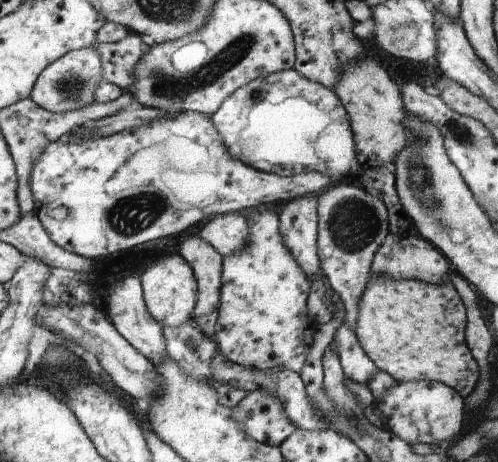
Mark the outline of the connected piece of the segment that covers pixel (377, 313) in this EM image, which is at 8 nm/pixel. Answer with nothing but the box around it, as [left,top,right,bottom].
[354,275,480,399]

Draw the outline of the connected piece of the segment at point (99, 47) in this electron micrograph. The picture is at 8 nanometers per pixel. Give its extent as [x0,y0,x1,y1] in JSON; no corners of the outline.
[93,32,151,91]

